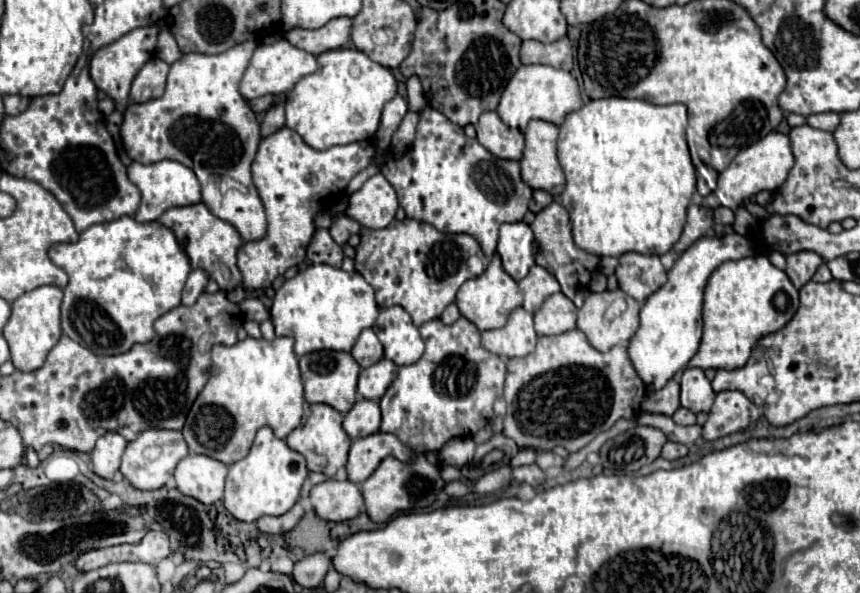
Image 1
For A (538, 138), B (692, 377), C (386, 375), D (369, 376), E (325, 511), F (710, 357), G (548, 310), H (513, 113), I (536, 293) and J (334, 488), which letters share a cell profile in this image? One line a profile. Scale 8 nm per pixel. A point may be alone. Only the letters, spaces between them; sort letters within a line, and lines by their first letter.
A
B
C D
E J
F
G
H
I

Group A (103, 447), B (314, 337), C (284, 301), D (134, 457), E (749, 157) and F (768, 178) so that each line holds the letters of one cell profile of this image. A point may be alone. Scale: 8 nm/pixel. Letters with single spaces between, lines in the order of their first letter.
A
B C
D
E F

